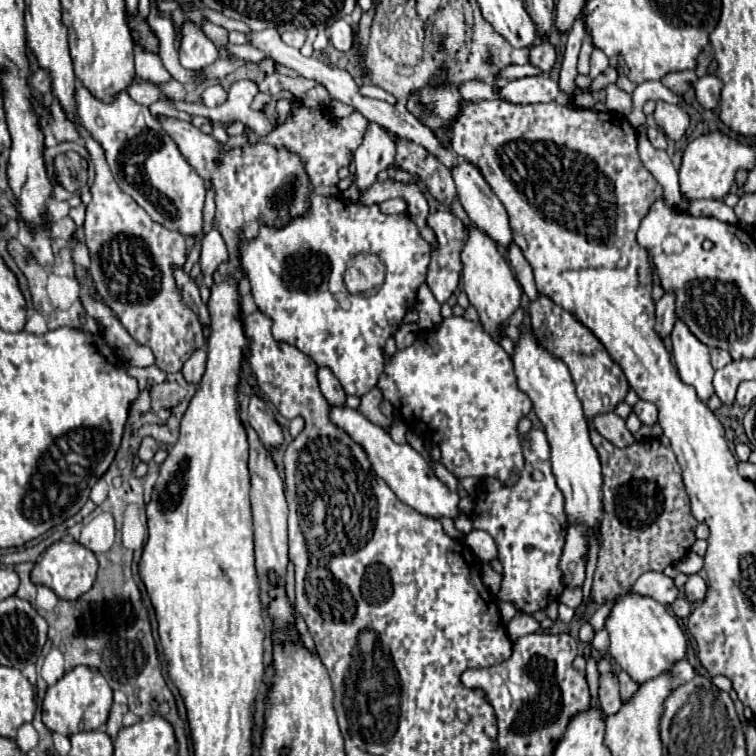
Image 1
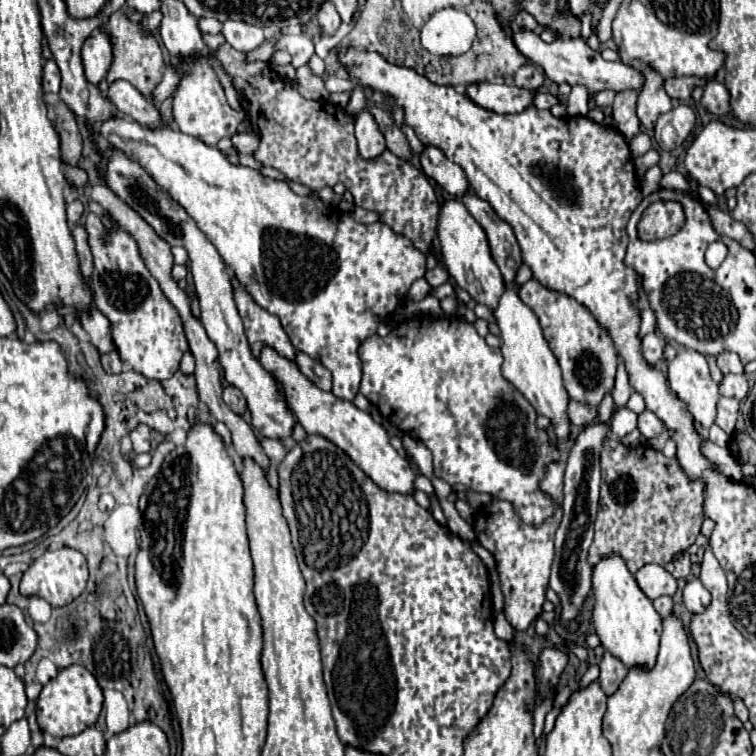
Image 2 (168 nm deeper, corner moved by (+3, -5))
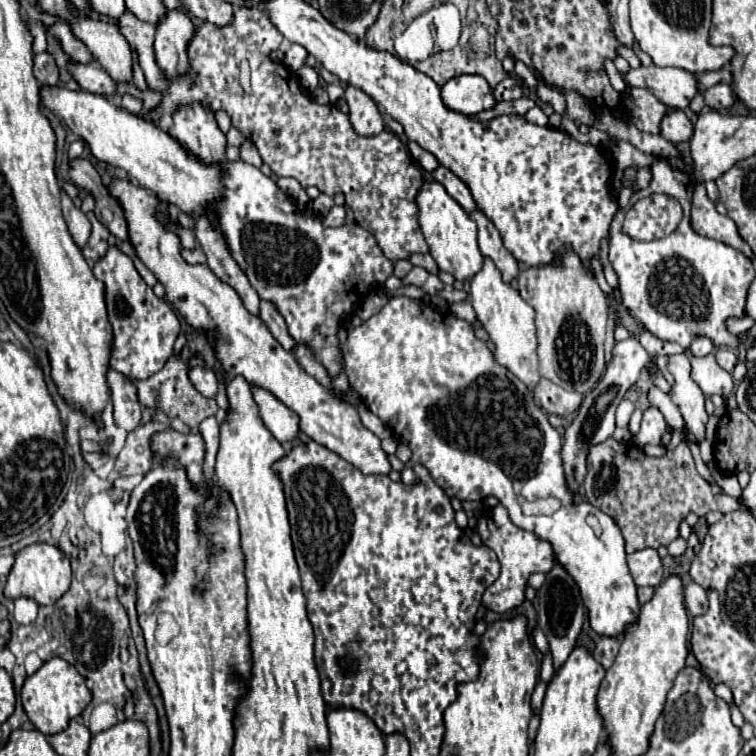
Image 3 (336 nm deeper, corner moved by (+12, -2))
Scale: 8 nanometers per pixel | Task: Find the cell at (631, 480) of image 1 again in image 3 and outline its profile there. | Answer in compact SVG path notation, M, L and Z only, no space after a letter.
M612 437L600 445L592 445L588 451L584 489L586 499L608 513L622 529L626 553L668 545L678 537L678 525L690 511L730 513L742 507L738 499L726 495L718 485L710 485L698 475L690 449L684 443L674 451L666 451L662 457L648 457L634 443L620 443Z

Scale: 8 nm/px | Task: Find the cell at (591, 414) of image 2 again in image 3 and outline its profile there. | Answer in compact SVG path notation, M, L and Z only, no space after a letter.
M540 379L540 385L536 385L532 389L532 395L542 405L542 409L546 413L560 415L560 417L566 417L566 415L574 413L582 403L580 393L560 389L560 385L556 385L548 379Z

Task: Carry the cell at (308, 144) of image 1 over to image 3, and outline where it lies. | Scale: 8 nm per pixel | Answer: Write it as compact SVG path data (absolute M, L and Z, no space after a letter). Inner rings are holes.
M236 9L232 23L224 27L202 23L196 29L194 37L188 43L188 61L190 71L180 75L168 91L164 91L162 101L152 109L144 111L146 121L156 121L162 113L176 113L180 105L204 103L208 109L224 109L230 115L232 127L240 129L240 133L256 145L258 137L258 153L262 161L272 169L274 175L294 177L302 187L316 185L320 193L334 197L342 193L346 197L346 205L352 207L356 223L362 229L368 229L382 253L390 259L408 259L410 253L428 253L428 245L418 225L418 209L416 209L416 193L422 185L422 173L412 161L406 145L388 129L378 133L376 137L360 137L348 119L336 105L320 105L310 99L302 89L298 89L298 77L290 75L290 69L282 63L270 59L270 53L278 49L282 43L282 33L272 25L272 21L260 9ZM248 59L252 69L252 95L246 95L240 87L240 61Z

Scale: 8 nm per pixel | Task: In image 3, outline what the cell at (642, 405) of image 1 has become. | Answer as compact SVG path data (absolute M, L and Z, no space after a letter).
M648 407L644 411L644 419L642 419L640 431L634 437L634 441L640 443L640 445L660 445L666 427L668 425L666 425L664 415L656 407Z

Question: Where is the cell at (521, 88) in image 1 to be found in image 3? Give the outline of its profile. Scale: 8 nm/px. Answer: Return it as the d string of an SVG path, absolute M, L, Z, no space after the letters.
M460 75L448 81L442 87L440 97L444 97L444 105L448 109L456 109L456 113L480 113L496 105L492 87L484 81L484 77L476 75Z

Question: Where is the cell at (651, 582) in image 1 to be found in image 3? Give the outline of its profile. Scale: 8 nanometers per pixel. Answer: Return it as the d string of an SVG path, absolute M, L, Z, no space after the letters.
M640 549L628 555L628 567L636 585L660 585L664 571L656 549Z

